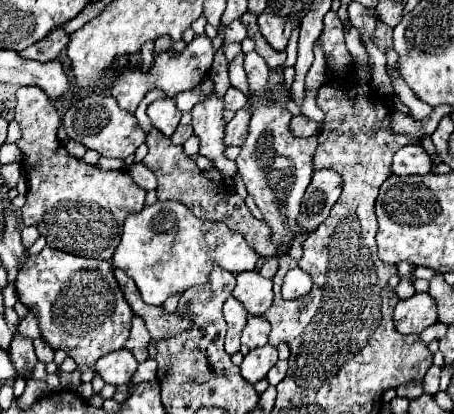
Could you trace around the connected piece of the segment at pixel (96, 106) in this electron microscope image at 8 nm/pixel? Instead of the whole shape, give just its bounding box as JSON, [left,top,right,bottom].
[63,92,145,160]

